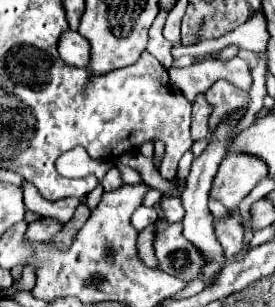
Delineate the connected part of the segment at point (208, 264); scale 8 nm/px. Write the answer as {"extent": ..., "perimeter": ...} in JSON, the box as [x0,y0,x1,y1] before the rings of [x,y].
{"extent":[182,109,246,285],"perimeter":[[[236,109],[232,111],[212,133],[210,141],[208,141],[208,147],[204,149],[204,153],[200,157],[196,157],[192,161],[192,169],[190,169],[190,175],[188,175],[188,181],[186,181],[186,187],[182,191],[182,207],[184,207],[184,219],[182,219],[182,227],[184,227],[184,237],[202,253],[204,257],[204,265],[200,269],[200,279],[206,283],[206,285],[212,285],[214,279],[218,277],[220,269],[224,267],[226,263],[226,257],[224,257],[224,249],[222,245],[218,243],[216,235],[214,235],[214,217],[208,209],[208,187],[212,187],[212,179],[218,171],[218,165],[220,161],[224,159],[226,155],[226,147],[228,147],[228,139],[234,131],[234,127],[242,121],[246,109]]]}

